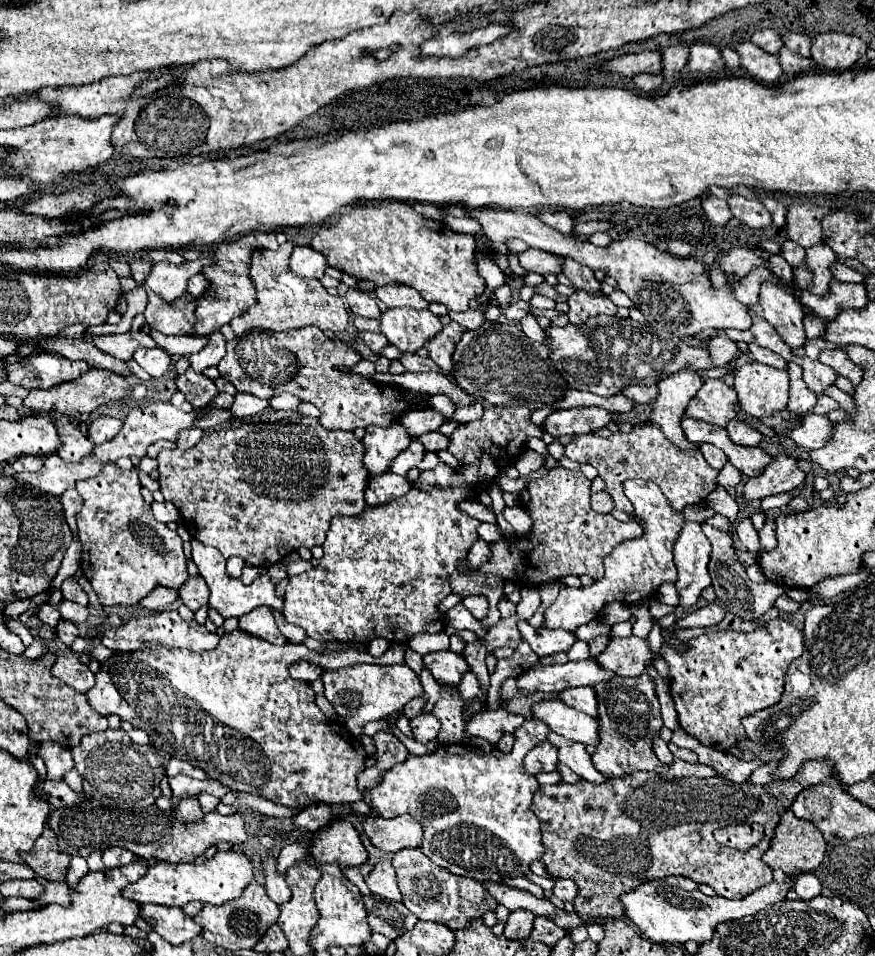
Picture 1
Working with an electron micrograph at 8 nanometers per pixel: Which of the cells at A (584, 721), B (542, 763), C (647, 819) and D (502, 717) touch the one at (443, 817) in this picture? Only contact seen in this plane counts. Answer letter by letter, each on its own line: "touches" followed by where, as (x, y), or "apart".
A: touches (542, 722)
B: touches (525, 757)
C: touches (539, 822)
D: touches (519, 726)

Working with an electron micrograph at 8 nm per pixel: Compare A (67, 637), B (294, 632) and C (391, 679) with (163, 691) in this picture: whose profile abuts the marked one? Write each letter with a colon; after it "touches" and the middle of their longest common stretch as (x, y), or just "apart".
A: apart
B: touches (294, 643)
C: touches (348, 729)

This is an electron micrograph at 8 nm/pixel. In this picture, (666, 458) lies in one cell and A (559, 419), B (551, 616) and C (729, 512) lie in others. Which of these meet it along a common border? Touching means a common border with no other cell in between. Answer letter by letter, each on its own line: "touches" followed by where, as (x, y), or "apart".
A: touches (584, 433)
B: touches (655, 484)
C: touches (710, 492)

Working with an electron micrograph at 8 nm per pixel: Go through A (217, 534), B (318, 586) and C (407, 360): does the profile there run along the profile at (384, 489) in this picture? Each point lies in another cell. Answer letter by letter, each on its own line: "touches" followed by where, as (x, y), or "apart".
A: touches (364, 490)
B: touches (391, 499)
C: apart

